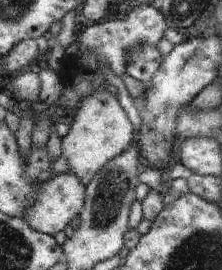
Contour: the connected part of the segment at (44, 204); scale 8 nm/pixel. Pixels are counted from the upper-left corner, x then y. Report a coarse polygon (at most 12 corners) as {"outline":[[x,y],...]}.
{"outline":[[71,172],[40,187],[23,220],[52,237],[84,207],[86,186]]}

